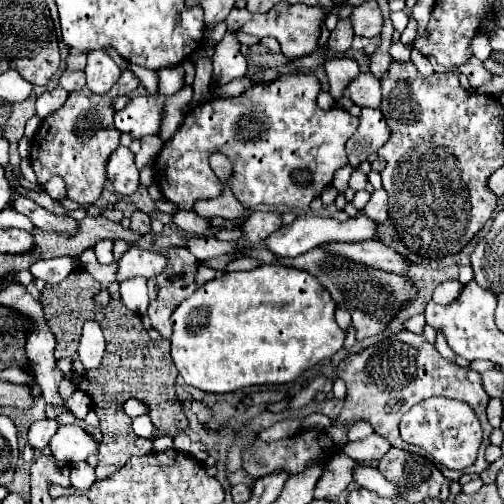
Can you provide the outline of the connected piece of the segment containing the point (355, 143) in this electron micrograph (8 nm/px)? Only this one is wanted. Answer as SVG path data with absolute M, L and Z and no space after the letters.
M361 108L359 128L347 140L347 158L353 168L377 152L379 144L389 138L389 126L377 108Z

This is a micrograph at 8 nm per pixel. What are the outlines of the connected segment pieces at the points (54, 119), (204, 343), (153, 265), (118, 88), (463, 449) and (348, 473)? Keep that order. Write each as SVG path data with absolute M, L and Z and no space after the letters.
M89 88L71 92L67 102L49 114L31 144L31 164L38 184L43 186L55 175L63 176L67 184L67 198L79 204L93 204L101 196L107 180L107 160L119 146L119 136L113 124L111 94L95 94Z
M281 264L219 274L177 306L171 324L173 364L187 384L203 392L235 392L249 386L293 382L305 370L331 358L345 342L345 332L335 322L335 302L327 288L313 274Z
M131 246L123 258L119 260L117 280L127 280L135 276L157 276L161 274L169 264L169 258L159 250L143 250L137 246Z
M127 68L127 70L121 74L121 78L117 80L117 84L113 86L113 94L129 94L129 92L133 92L137 86L139 86L137 76Z
M429 398L429 400L415 404L411 412L407 412L401 418L399 430L405 442L421 446L439 464L443 464L445 468L453 468L453 470L463 470L475 462L477 450L481 446L481 436L483 436L481 424L473 408L469 408L469 404L461 400L451 400L451 398Z
M337 452L325 464L323 476L319 478L319 482L315 486L315 498L335 498L335 496L343 494L347 490L347 486L353 482L353 472L357 466L377 468L377 464L379 464L377 460L357 462L357 460L351 460L345 452Z

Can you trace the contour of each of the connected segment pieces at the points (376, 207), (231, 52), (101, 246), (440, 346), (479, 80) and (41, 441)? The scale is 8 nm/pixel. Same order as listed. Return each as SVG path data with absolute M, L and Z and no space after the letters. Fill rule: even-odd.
M383 188L381 190L375 190L371 194L371 200L363 208L363 214L367 218L375 220L377 224L383 224L387 220L387 192Z
M231 32L225 34L225 38L215 46L215 54L213 54L213 86L225 86L227 82L231 82L233 78L241 78L247 72L247 62L245 56L239 52L241 44L235 40L235 36Z
M101 240L101 242L95 244L95 256L101 264L111 264L113 262L111 248L113 248L113 242L109 242L109 240Z
M437 332L435 350L437 350L437 352L443 356L443 358L447 358L447 360L455 360L455 354L451 352L451 348L449 348L449 344L447 344L447 340L445 340L445 334L441 334L441 332Z
M469 58L465 64L461 64L459 72L463 72L463 74L469 78L471 88L475 88L475 90L479 90L481 86L485 86L485 84L491 82L491 78L493 78L493 76L483 68L481 60L475 60L475 58Z
M51 418L33 422L31 428L29 428L29 444L31 444L33 448L37 448L37 450L39 450L39 448L45 448L55 432L57 432L57 422L51 420Z

